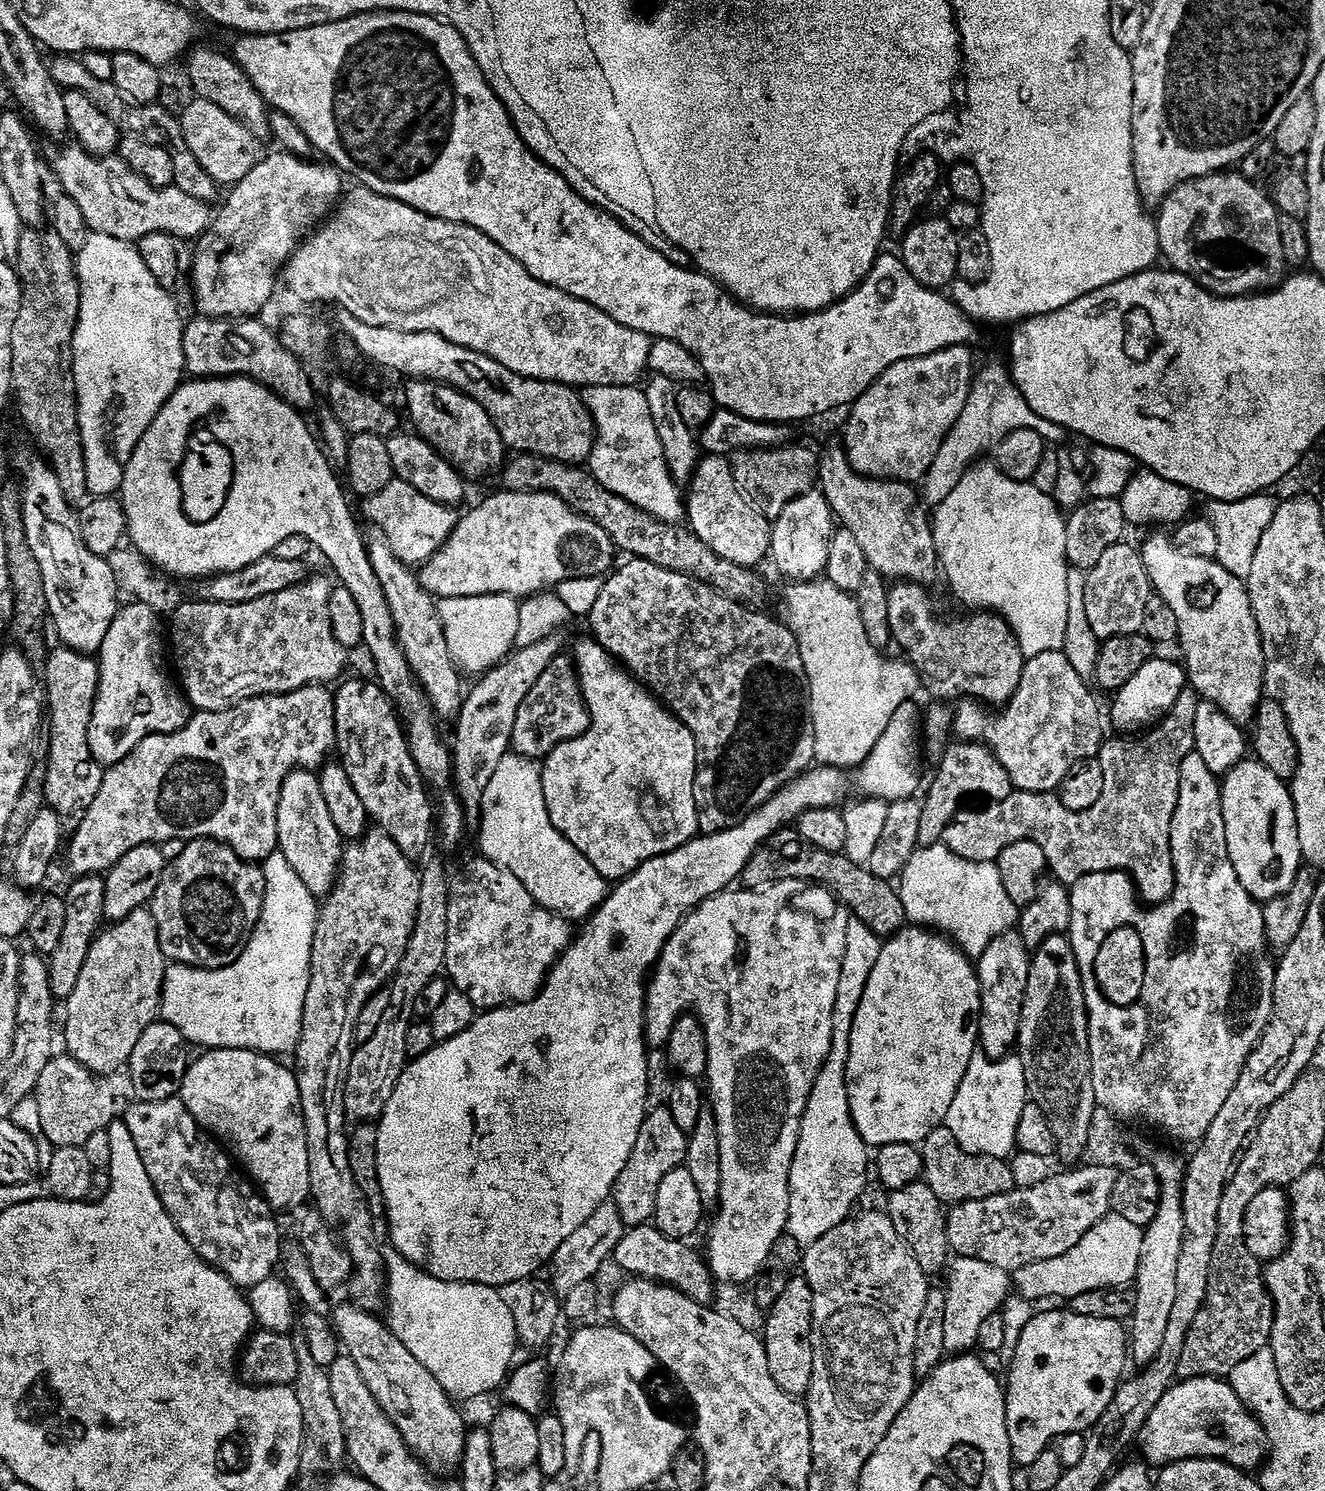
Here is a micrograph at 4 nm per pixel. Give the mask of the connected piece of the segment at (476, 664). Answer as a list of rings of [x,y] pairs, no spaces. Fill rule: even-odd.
[[[463,596],[462,598],[446,598],[439,601],[442,626],[446,630],[446,646],[450,646],[450,654],[454,658],[461,673],[479,678],[496,665],[507,660],[516,648],[515,638],[518,636],[519,608],[521,601],[515,596]]]

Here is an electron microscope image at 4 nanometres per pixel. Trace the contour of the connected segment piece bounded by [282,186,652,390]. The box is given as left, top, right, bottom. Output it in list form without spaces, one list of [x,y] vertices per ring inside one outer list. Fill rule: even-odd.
[[[356,186],[356,189],[347,196],[348,193],[343,197],[339,207],[331,213],[327,223],[317,227],[316,231],[301,243],[284,266],[283,283],[288,283],[289,290],[298,299],[305,300],[308,304],[337,304],[337,309],[354,314],[354,318],[358,318],[370,326],[386,326],[394,330],[410,330],[411,332],[433,332],[454,342],[454,346],[466,346],[466,350],[486,354],[490,358],[494,358],[494,362],[506,366],[506,370],[514,370],[514,374],[522,374],[526,378],[549,380],[555,384],[575,386],[580,390],[601,388],[602,386],[631,388],[639,385],[640,379],[642,379],[641,381],[645,379],[644,372],[649,371],[648,359],[652,349],[650,337],[638,330],[630,330],[630,326],[621,326],[618,322],[614,322],[614,318],[610,318],[610,314],[590,306],[590,302],[582,302],[578,298],[534,278],[528,273],[526,266],[522,266],[522,262],[518,262],[510,254],[506,254],[506,250],[502,250],[498,246],[498,242],[486,238],[486,234],[465,224],[427,216],[425,212],[414,210],[394,198],[386,198],[363,186]]]

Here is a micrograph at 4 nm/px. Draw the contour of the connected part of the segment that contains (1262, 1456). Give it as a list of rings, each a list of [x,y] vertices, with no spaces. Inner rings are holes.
[[[1215,1376],[1173,1384],[1170,1391],[1162,1394],[1162,1402],[1154,1406],[1154,1414],[1146,1418],[1138,1444],[1144,1447],[1143,1459],[1149,1465],[1156,1464],[1157,1469],[1179,1460],[1225,1460],[1241,1470],[1256,1470],[1266,1459],[1264,1428],[1244,1407],[1231,1383]]]

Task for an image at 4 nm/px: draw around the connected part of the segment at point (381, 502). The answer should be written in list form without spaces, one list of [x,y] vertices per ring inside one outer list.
[[[393,479],[384,490],[365,499],[362,506],[365,518],[372,523],[371,527],[384,535],[390,550],[394,550],[400,561],[409,566],[422,566],[427,560],[431,560],[434,554],[438,554],[438,550],[447,542],[449,534],[455,530],[458,519],[455,507],[434,502],[426,498],[426,494],[418,494],[418,490],[414,490],[414,486],[410,486],[405,480]]]

